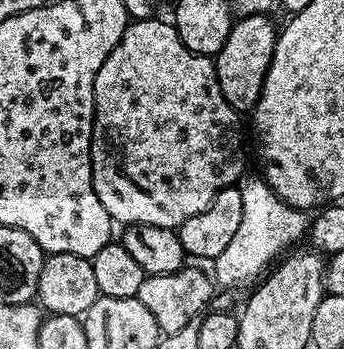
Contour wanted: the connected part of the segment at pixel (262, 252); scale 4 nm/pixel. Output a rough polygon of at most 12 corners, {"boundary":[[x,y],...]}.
{"boundary":[[246,174],[241,224],[211,265],[225,289],[306,236],[308,210]]}

